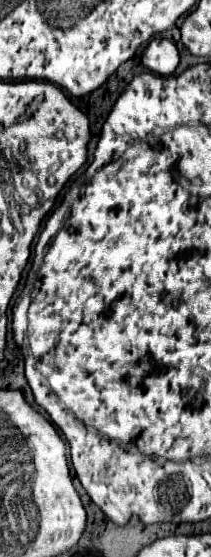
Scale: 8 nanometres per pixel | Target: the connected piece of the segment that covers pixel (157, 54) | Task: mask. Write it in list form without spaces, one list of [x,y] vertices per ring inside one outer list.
[[[154,38],[144,48],[140,62],[156,74],[170,76],[178,66],[178,48],[166,38]]]

